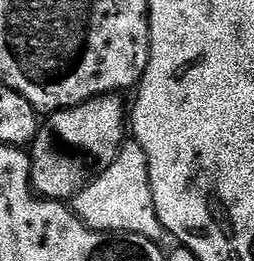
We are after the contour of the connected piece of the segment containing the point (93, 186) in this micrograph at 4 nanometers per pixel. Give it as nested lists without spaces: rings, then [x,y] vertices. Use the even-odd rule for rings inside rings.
[[[136,142],[122,144],[115,162],[97,173],[89,185],[73,197],[71,207],[94,232],[130,232],[158,242],[167,236],[165,227],[159,222],[159,214],[155,214],[155,202],[151,198],[147,154],[143,154]]]

